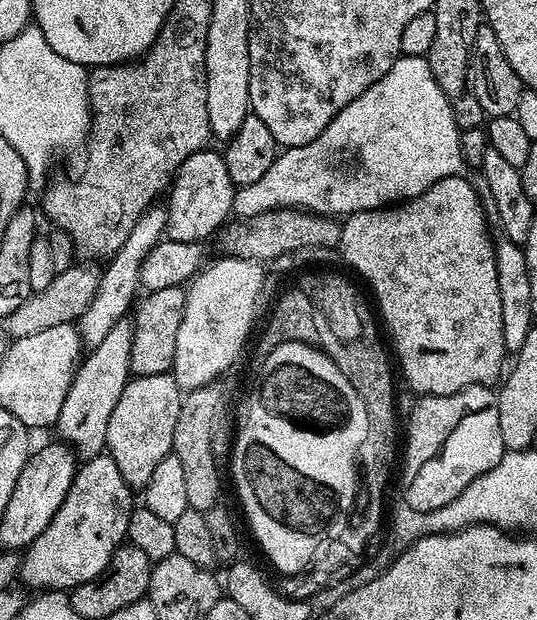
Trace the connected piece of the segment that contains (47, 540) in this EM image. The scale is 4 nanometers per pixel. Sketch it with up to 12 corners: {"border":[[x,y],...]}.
{"border":[[115,458],[84,461],[20,583],[72,590],[103,574],[135,507]]}

